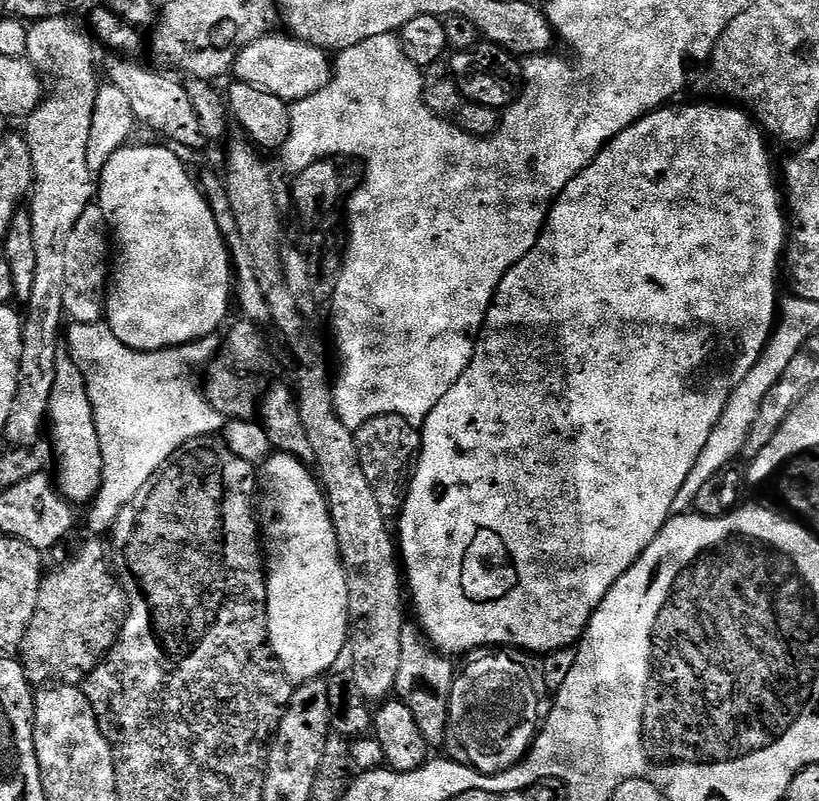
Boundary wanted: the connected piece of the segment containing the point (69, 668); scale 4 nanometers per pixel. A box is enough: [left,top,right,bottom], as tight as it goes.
[18,538,128,686]

